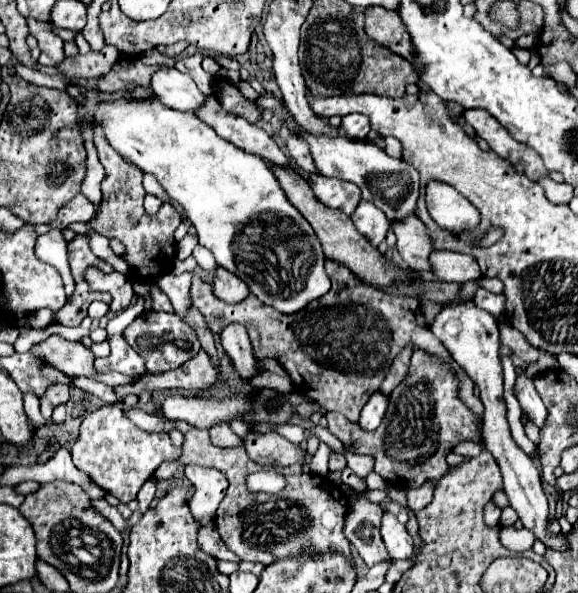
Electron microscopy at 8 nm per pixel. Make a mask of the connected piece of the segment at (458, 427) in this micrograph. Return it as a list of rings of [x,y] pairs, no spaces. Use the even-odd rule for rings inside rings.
[[[414,350],[406,378],[388,396],[388,412],[382,424],[366,432],[338,412],[328,412],[328,430],[344,444],[346,452],[366,454],[374,458],[374,472],[390,486],[416,488],[424,480],[438,480],[448,464],[444,460],[454,444],[462,440],[478,440],[478,424],[472,412],[458,398],[458,380],[448,364],[422,350]]]

